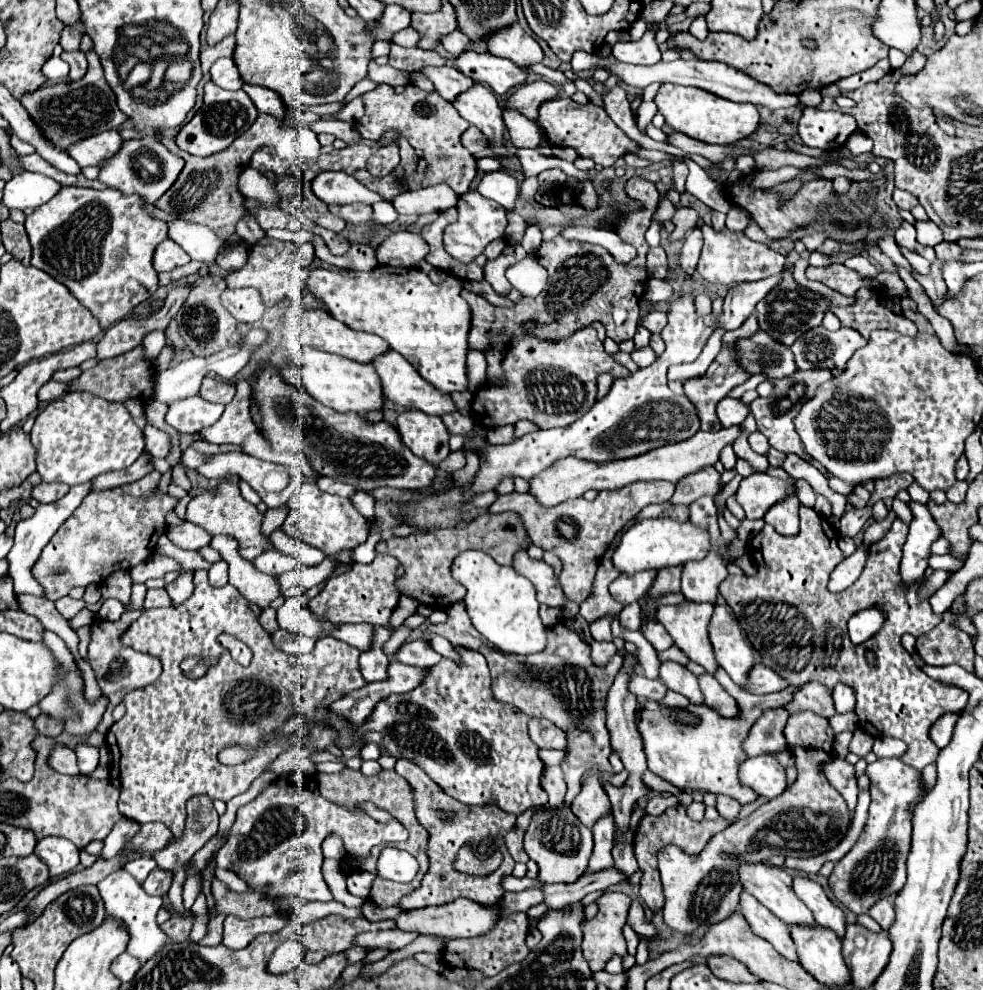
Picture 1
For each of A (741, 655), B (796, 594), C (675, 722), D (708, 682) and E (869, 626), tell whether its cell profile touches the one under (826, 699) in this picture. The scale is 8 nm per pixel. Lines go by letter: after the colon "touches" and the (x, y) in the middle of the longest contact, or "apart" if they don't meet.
A: apart
B: touches (817, 681)
C: touches (793, 696)
D: apart
E: apart

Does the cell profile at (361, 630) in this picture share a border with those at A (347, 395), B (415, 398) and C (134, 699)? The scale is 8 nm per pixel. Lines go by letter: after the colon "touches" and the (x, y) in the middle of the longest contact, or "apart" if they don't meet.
A: apart
B: apart
C: touches (345, 643)

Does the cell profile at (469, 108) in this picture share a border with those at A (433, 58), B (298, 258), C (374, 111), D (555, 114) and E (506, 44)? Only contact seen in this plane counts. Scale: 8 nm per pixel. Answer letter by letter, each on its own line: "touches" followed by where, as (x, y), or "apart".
A: apart
B: apart
C: touches (460, 113)
D: apart
E: apart

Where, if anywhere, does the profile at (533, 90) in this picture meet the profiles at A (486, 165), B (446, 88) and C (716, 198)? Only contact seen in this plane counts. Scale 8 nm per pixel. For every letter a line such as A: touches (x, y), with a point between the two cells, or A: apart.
A: apart
B: apart
C: apart

